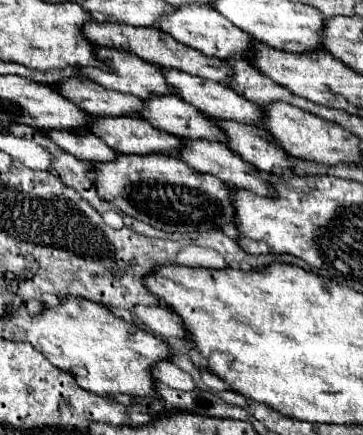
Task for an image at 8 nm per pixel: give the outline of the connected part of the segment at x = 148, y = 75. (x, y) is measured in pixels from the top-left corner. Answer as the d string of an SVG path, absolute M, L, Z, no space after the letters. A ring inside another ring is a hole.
M98 47L96 55L102 57L102 61L104 61L112 71L102 71L102 69L98 69L98 67L86 67L86 69L80 69L80 71L82 71L82 75L86 75L88 79L100 83L100 85L106 87L106 89L130 93L130 95L136 95L136 97L140 97L140 99L148 99L150 95L168 95L168 93L172 95L172 93L174 93L174 89L166 83L160 65L148 63L148 61L140 59L140 57L134 55L134 53L116 51L116 49L108 49L108 47Z

